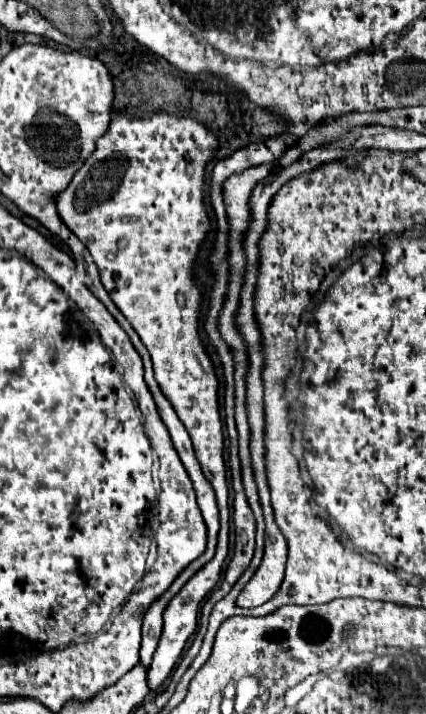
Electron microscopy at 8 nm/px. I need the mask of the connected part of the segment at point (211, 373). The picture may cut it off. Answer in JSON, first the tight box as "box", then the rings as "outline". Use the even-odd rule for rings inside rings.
{"box":[55,109,229,691],"outline":[[[113,109],[113,111],[111,111],[109,129],[97,139],[97,145],[95,145],[95,147],[97,147],[97,149],[87,157],[87,161],[83,163],[83,167],[73,175],[69,187],[65,187],[61,193],[55,195],[57,213],[59,213],[61,221],[63,221],[63,223],[65,223],[65,225],[67,225],[77,237],[79,237],[79,241],[89,249],[89,253],[93,255],[95,265],[97,265],[97,269],[99,269],[101,283],[103,283],[105,291],[109,291],[109,295],[111,295],[113,303],[117,305],[117,309],[127,317],[127,321],[133,325],[133,329],[139,333],[143,345],[147,347],[147,351],[149,351],[149,355],[151,355],[151,359],[153,359],[155,379],[157,379],[161,391],[163,391],[163,393],[167,395],[167,399],[173,403],[173,407],[175,407],[179,419],[181,419],[183,425],[187,427],[187,431],[189,431],[189,435],[191,435],[191,441],[193,441],[193,447],[195,447],[195,455],[197,455],[197,459],[199,459],[199,463],[201,463],[201,467],[203,467],[205,477],[211,481],[211,485],[213,485],[213,489],[215,489],[217,505],[219,505],[219,511],[221,511],[221,531],[219,531],[217,555],[215,555],[215,557],[213,557],[213,559],[211,559],[201,571],[197,571],[197,575],[193,575],[193,579],[189,579],[189,583],[185,583],[185,587],[183,587],[183,589],[171,599],[171,605],[165,609],[165,615],[163,615],[163,619],[165,619],[163,635],[161,635],[161,639],[159,639],[159,647],[157,647],[157,651],[155,651],[155,655],[153,655],[153,663],[151,663],[151,667],[147,669],[147,685],[149,685],[151,691],[155,691],[155,689],[159,689],[159,687],[163,685],[163,681],[169,677],[169,673],[173,671],[175,663],[179,661],[181,651],[183,651],[187,639],[193,635],[193,631],[195,631],[195,627],[197,627],[197,611],[199,611],[199,603],[201,603],[201,601],[213,591],[213,587],[217,585],[217,581],[219,581],[219,577],[221,577],[223,563],[225,563],[225,559],[227,559],[227,555],[229,555],[229,489],[227,489],[227,471],[225,471],[225,459],[223,459],[223,425],[221,425],[219,401],[217,401],[219,381],[217,381],[217,375],[215,375],[215,367],[213,367],[213,363],[211,363],[211,357],[209,357],[209,353],[207,353],[207,349],[203,347],[203,341],[201,341],[201,337],[199,337],[199,311],[201,311],[201,301],[203,301],[203,291],[205,291],[205,287],[203,287],[203,283],[195,277],[195,269],[193,269],[193,267],[195,267],[195,261],[197,261],[197,255],[199,255],[199,251],[201,251],[201,245],[203,245],[203,241],[205,241],[205,237],[207,237],[207,233],[209,233],[209,225],[211,225],[209,215],[207,215],[207,209],[205,209],[205,203],[203,203],[203,183],[205,183],[205,167],[207,167],[209,161],[215,159],[215,151],[219,149],[219,139],[217,139],[217,135],[215,135],[211,129],[207,129],[203,123],[199,123],[199,121],[197,121],[195,117],[191,117],[191,115],[171,115],[171,113],[167,113],[167,111],[159,111],[157,115],[151,115],[151,117],[147,117],[147,119],[139,119],[139,117],[135,117],[135,115],[127,115],[127,113],[123,113],[123,111]],[[119,239],[125,239],[125,241],[127,241],[123,249],[117,245]]]}

